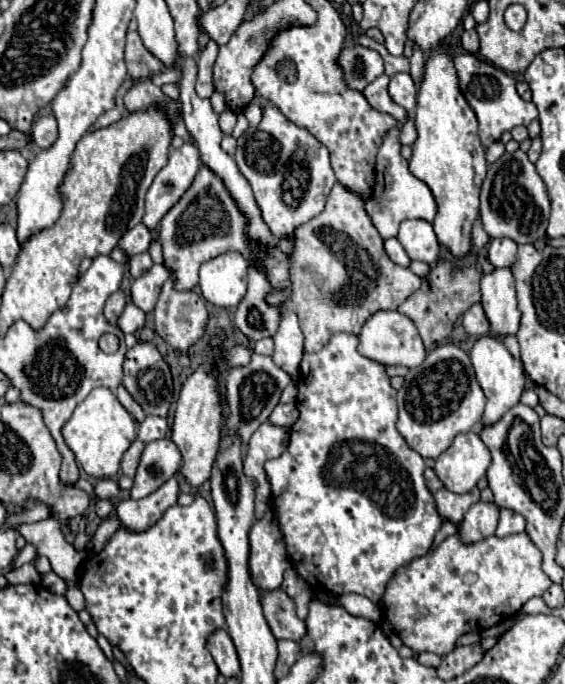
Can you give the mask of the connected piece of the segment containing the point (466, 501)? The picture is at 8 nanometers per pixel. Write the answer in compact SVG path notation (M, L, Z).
M440 489L434 493L434 499L436 499L436 509L440 513L442 519L454 523L454 525L460 525L466 511L480 501L480 491L478 489L472 489L470 493L464 493L464 495L456 495L448 489Z

